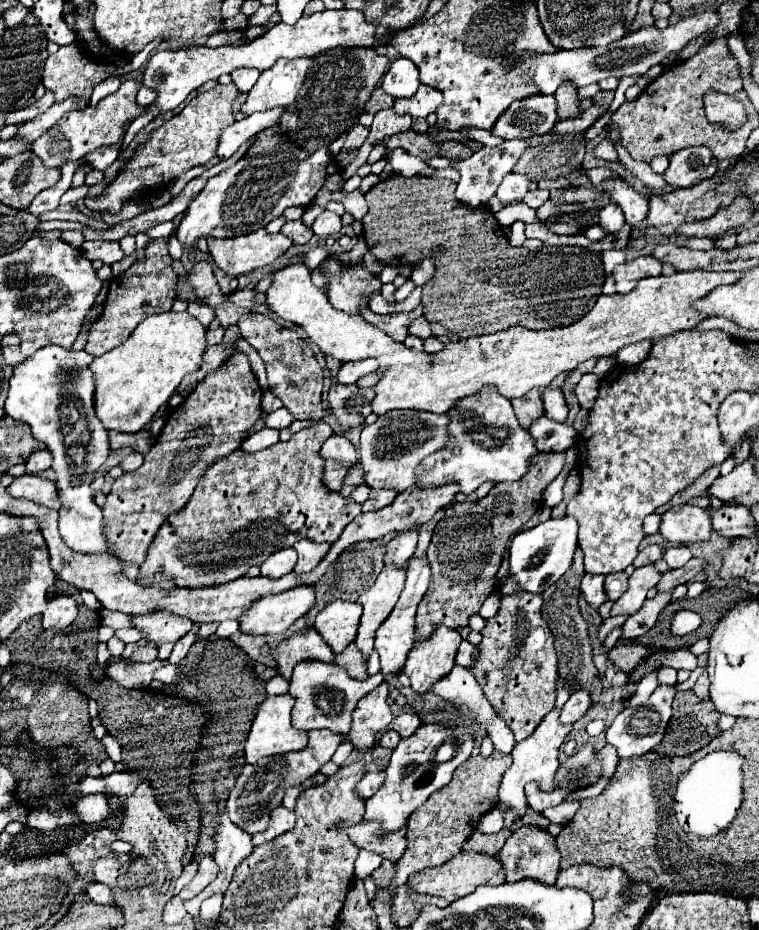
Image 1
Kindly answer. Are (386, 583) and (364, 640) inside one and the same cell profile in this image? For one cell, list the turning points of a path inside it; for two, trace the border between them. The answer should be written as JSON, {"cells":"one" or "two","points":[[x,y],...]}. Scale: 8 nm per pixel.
{"cells":"one","points":[[369,609]]}

